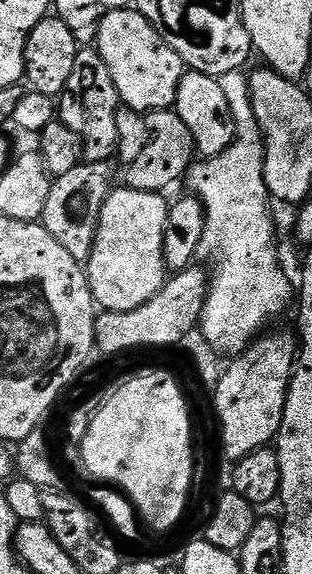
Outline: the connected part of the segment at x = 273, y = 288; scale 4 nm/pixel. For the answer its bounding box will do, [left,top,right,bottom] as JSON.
[188,71,296,344]

